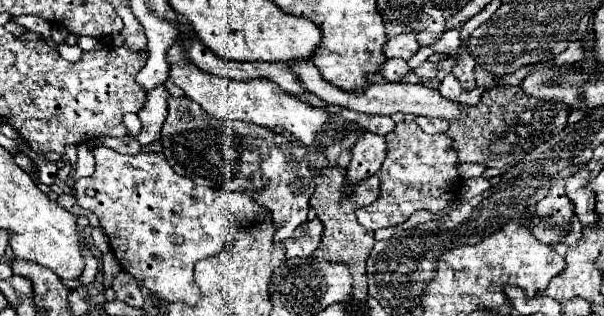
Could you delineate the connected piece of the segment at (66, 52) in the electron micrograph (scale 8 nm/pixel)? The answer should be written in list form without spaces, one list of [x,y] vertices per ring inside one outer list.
[[[63,43],[58,45],[58,52],[64,59],[68,59],[68,61],[80,61],[82,53],[84,53],[80,47],[67,47]]]

